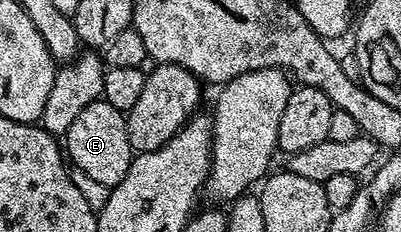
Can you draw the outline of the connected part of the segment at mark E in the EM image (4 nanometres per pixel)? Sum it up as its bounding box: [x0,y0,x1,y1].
[65,100,133,188]

